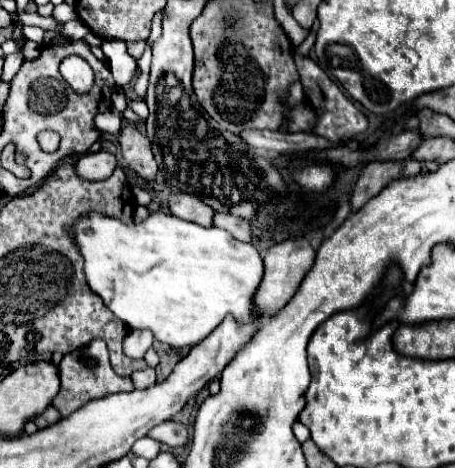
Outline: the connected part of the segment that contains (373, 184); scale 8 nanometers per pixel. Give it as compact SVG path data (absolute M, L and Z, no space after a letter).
M405 159L401 163L367 163L351 195L351 211L359 211L369 199L377 197L393 179L409 179L419 175L419 161Z

